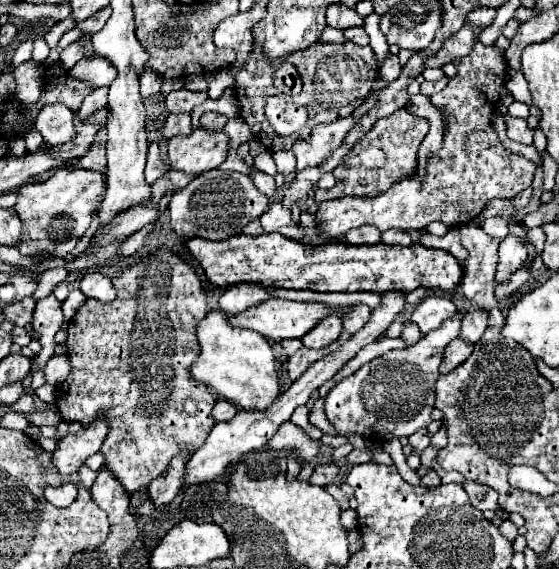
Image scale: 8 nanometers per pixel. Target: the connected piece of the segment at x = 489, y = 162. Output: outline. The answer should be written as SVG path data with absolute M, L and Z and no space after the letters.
M477 40L471 54L453 64L457 68L457 76L431 98L433 106L447 108L449 118L443 146L427 164L427 180L421 182L417 176L409 176L375 198L345 196L321 202L315 215L321 223L318 230L327 236L327 240L341 240L345 232L365 224L375 226L381 232L389 228L407 232L423 228L433 220L441 220L447 226L467 224L481 214L489 200L513 198L531 186L535 164L505 150L489 124L491 112L499 102L497 90L505 84L505 56L495 46L483 46Z

